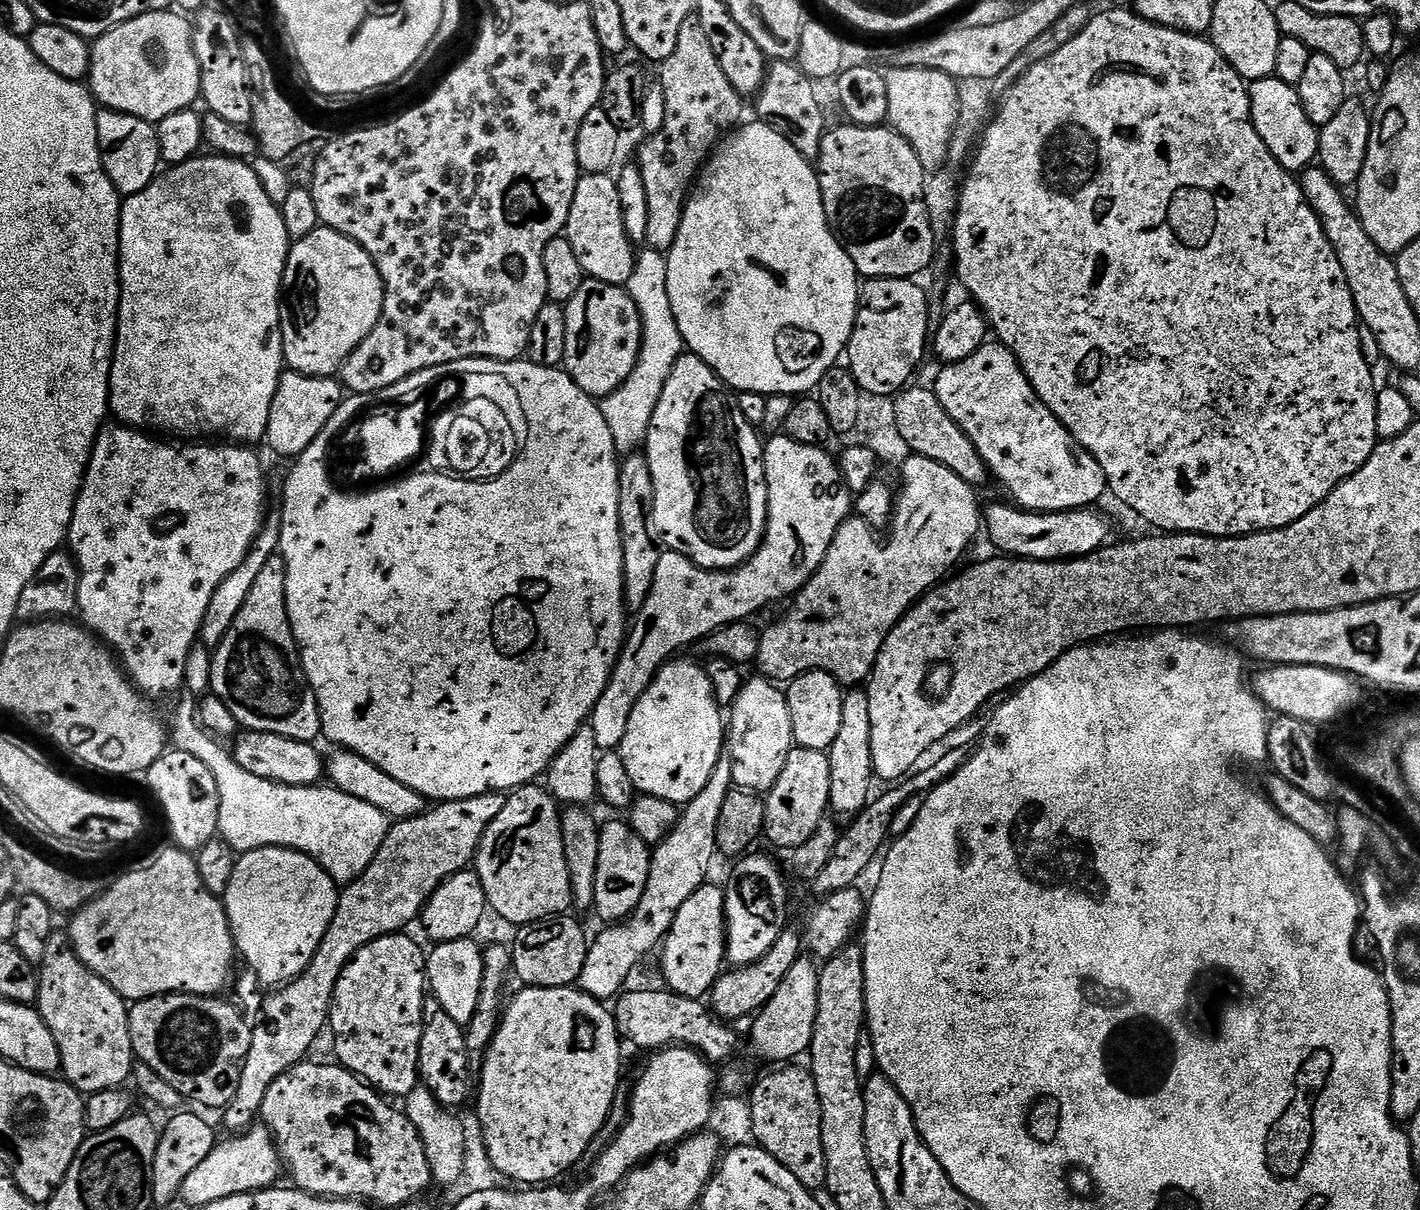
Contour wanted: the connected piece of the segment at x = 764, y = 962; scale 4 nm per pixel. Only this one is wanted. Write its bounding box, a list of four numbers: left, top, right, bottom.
[710,926,802,1022]

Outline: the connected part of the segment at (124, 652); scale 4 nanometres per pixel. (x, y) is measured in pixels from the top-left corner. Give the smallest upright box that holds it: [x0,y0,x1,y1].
[67,422,268,698]

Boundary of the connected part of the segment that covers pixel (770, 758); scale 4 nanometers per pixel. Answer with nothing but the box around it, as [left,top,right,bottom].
[726,675,794,794]

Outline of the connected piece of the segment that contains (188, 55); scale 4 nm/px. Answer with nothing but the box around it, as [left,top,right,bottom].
[90,10,201,122]

